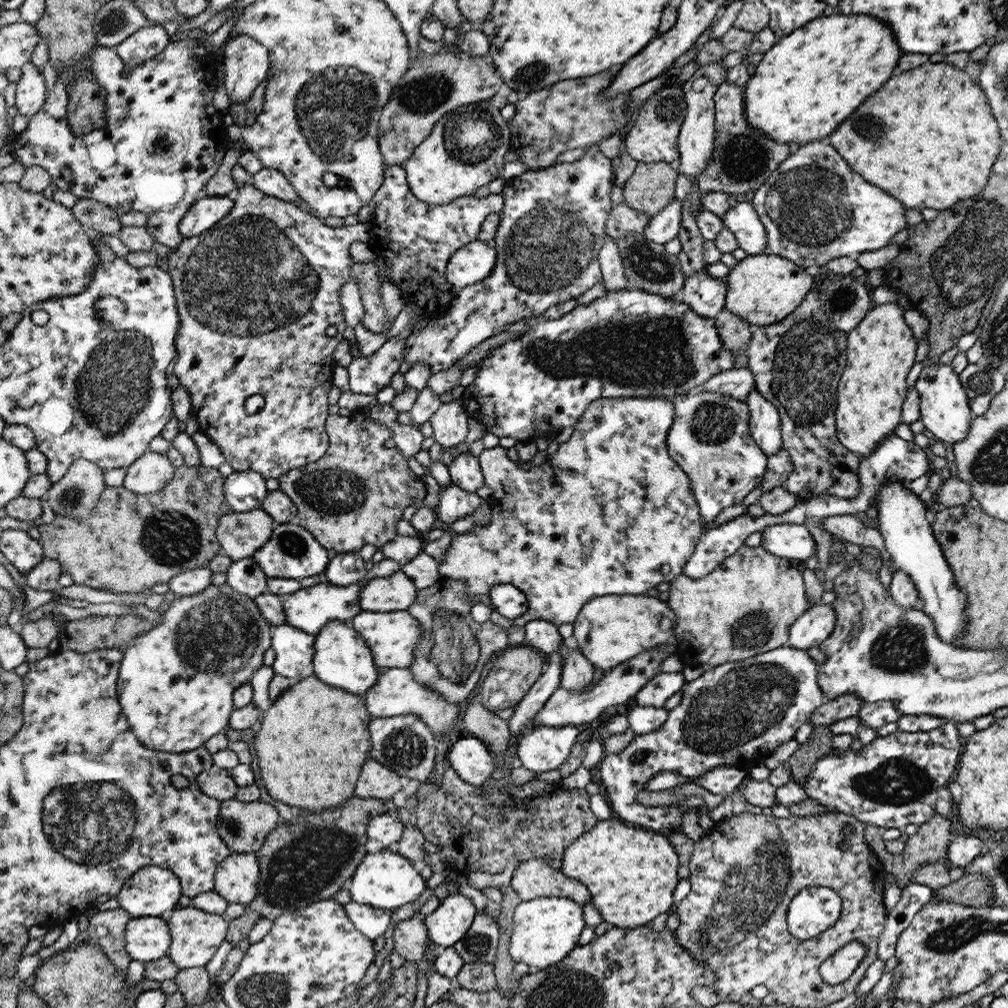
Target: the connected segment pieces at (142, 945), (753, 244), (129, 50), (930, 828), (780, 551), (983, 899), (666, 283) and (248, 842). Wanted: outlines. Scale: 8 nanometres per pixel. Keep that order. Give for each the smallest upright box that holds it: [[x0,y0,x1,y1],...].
[[126,916,173,963],[722,202,768,255],[114,24,170,67],[864,814,954,889],[760,521,816,562],[933,874,993,906],[618,232,685,298],[216,801,281,853]]

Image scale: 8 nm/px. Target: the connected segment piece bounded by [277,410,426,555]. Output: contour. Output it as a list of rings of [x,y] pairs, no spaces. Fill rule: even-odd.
[[[335,410],[332,412],[328,420],[326,420],[326,432],[329,436],[329,450],[326,452],[325,456],[322,456],[322,459],[316,460],[314,463],[306,464],[302,468],[296,468],[286,472],[285,475],[280,475],[277,479],[279,482],[279,489],[287,494],[291,501],[296,505],[297,516],[300,520],[299,524],[302,525],[302,528],[308,529],[318,541],[321,541],[322,546],[327,549],[334,550],[334,552],[339,555],[340,553],[346,552],[359,552],[362,547],[365,547],[367,544],[373,544],[378,548],[382,544],[392,540],[397,535],[397,524],[402,520],[402,512],[412,506],[416,500],[422,500],[426,496],[426,483],[418,475],[414,474],[410,467],[407,464],[407,459],[404,458],[404,455],[397,448],[388,448],[386,446],[386,440],[392,438],[392,432],[388,429],[388,426],[382,426],[382,424],[369,420],[362,420],[360,422],[360,416],[340,416]]]

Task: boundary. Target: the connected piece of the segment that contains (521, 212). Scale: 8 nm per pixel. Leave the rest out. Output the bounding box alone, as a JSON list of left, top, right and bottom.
[403,144,614,374]

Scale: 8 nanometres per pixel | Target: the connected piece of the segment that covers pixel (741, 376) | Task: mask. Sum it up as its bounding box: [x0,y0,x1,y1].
[694,368,756,402]

